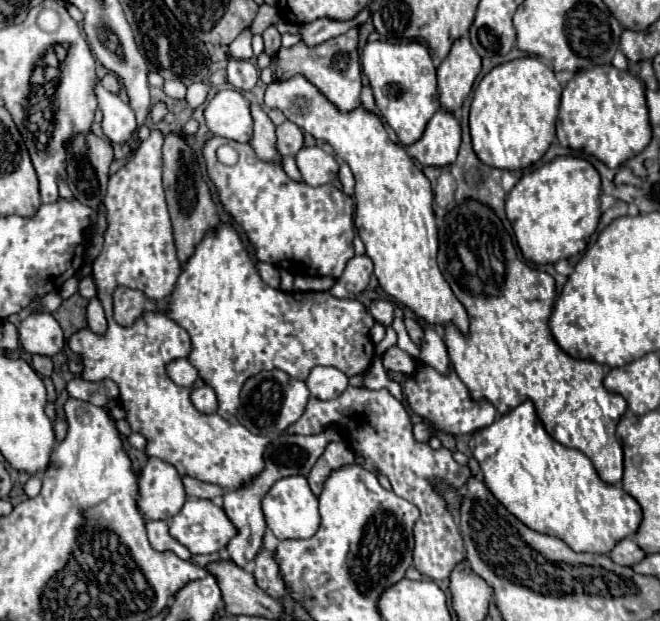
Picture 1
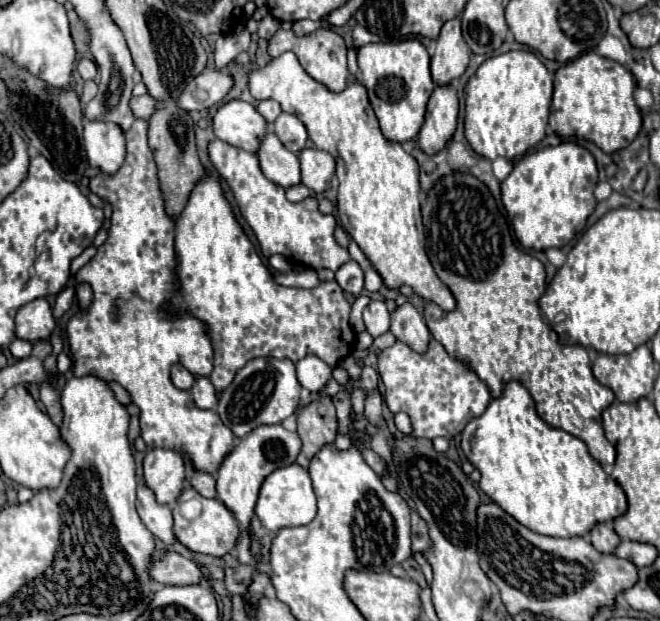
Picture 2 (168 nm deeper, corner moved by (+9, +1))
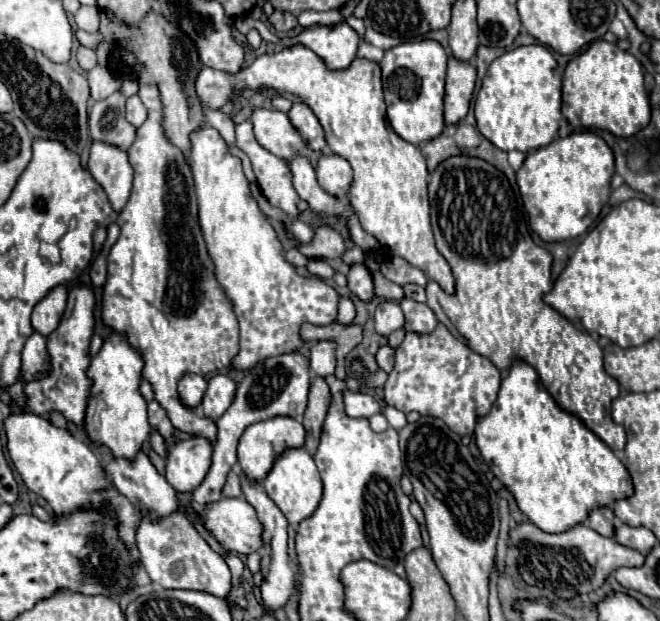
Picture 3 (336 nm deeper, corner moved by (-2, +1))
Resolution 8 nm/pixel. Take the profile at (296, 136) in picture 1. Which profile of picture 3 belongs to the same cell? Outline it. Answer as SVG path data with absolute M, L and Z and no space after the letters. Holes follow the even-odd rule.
M294 103L292 109L288 111L288 117L290 117L292 125L300 131L300 135L304 137L304 141L308 143L310 149L320 151L326 145L324 129L322 129L318 117L314 115L314 111L306 103Z

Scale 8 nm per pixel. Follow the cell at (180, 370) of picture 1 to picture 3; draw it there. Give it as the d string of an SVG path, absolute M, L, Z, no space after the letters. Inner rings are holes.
M184 375L178 383L178 395L180 395L180 401L190 407L190 409L196 409L198 403L202 401L204 397L204 391L206 391L206 379L202 375Z

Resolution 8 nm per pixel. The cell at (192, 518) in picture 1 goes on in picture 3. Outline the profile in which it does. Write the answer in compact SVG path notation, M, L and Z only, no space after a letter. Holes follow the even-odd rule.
M242 497L220 499L204 507L206 529L220 541L226 551L254 553L262 549L262 523L256 509Z

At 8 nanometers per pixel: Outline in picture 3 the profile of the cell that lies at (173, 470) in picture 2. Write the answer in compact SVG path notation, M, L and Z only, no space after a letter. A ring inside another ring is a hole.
M190 437L168 449L166 479L178 491L194 491L212 465L212 441Z

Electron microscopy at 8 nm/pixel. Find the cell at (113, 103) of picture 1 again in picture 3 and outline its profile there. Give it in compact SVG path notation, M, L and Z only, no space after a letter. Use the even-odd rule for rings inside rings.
M92 141L88 169L106 191L112 209L120 213L132 189L132 165L128 165L128 155L102 141Z

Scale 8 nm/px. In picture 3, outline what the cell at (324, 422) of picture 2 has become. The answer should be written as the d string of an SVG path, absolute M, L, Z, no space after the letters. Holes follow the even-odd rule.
M314 375L310 383L310 393L308 393L308 407L304 413L304 429L306 429L306 443L304 447L312 455L316 451L316 445L320 441L320 429L328 411L328 401L330 401L330 387L326 385L324 377Z

